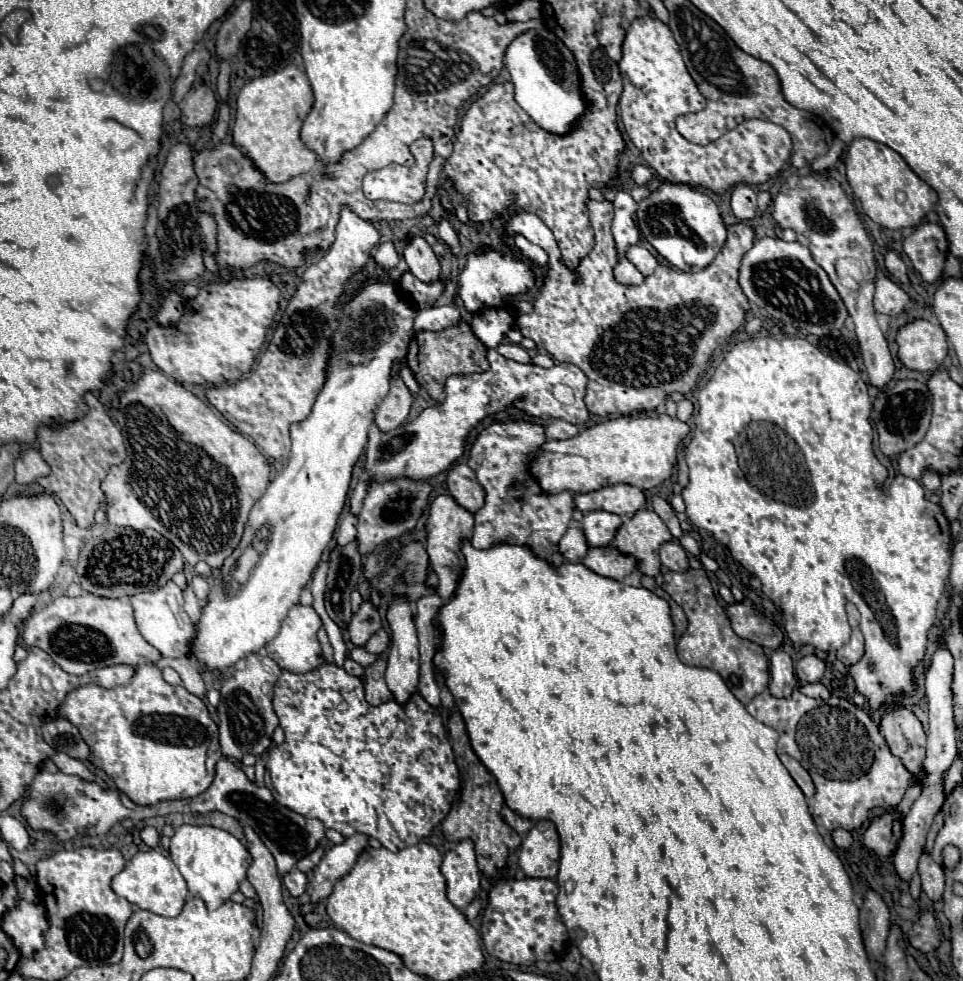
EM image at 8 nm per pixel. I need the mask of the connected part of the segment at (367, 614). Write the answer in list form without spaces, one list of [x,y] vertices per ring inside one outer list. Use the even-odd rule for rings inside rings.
[[[363,603],[359,607],[359,611],[353,615],[351,623],[349,623],[349,635],[351,635],[351,643],[363,647],[367,643],[367,639],[379,631],[383,625],[381,615],[377,613],[377,609],[371,603]]]

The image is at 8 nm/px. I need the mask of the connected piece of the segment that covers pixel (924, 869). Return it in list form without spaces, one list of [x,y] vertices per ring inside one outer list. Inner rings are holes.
[[[925,851],[921,853],[917,871],[919,871],[919,875],[921,875],[923,893],[925,893],[931,901],[941,901],[943,889],[945,889],[945,875],[943,875],[943,869],[931,859],[929,853],[925,853]]]

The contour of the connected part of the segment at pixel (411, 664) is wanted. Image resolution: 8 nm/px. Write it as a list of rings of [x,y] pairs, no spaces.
[[[395,597],[391,601],[391,607],[387,611],[389,627],[391,627],[391,649],[387,657],[387,671],[385,671],[385,681],[389,691],[393,693],[393,699],[399,705],[405,705],[407,699],[417,691],[415,683],[419,683],[419,651],[417,651],[417,631],[413,623],[413,613],[409,609],[409,603],[403,597]]]

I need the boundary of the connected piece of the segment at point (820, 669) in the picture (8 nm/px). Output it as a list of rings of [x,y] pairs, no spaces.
[[[805,655],[805,657],[801,657],[797,661],[795,673],[797,673],[801,683],[815,683],[815,681],[819,681],[823,677],[825,663],[819,661],[815,655]]]

